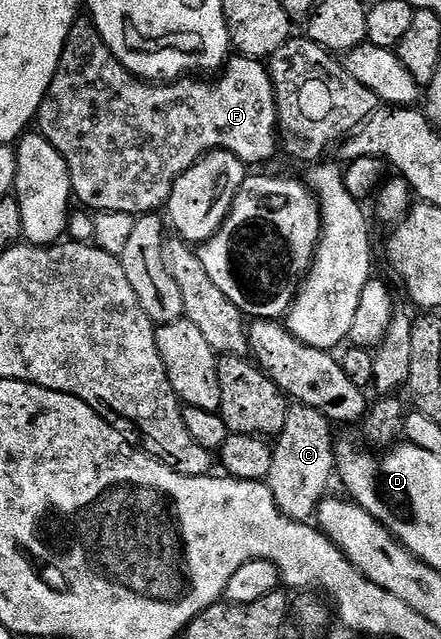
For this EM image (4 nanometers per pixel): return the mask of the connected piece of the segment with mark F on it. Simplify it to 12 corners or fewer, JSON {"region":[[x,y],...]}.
{"region":[[90,18],[37,131],[91,213],[164,210],[210,151],[267,163],[268,64],[152,83]]}

